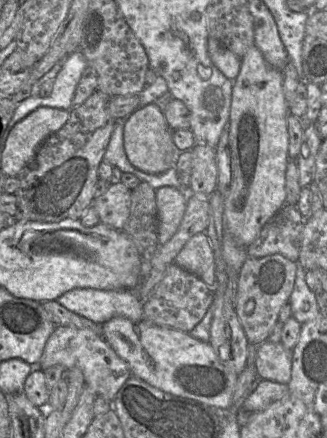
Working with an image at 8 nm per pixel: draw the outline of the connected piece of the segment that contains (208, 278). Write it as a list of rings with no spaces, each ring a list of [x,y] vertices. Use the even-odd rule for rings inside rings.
[[[206,232],[192,236],[180,250],[174,264],[197,275],[209,287],[216,286],[216,264]]]

